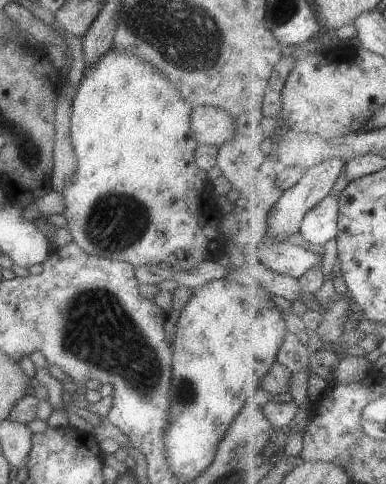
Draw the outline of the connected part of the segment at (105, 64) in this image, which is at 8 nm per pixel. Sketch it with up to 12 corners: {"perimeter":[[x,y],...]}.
{"perimeter":[[102,54],[72,102],[73,241],[195,270],[222,216],[192,107]]}

